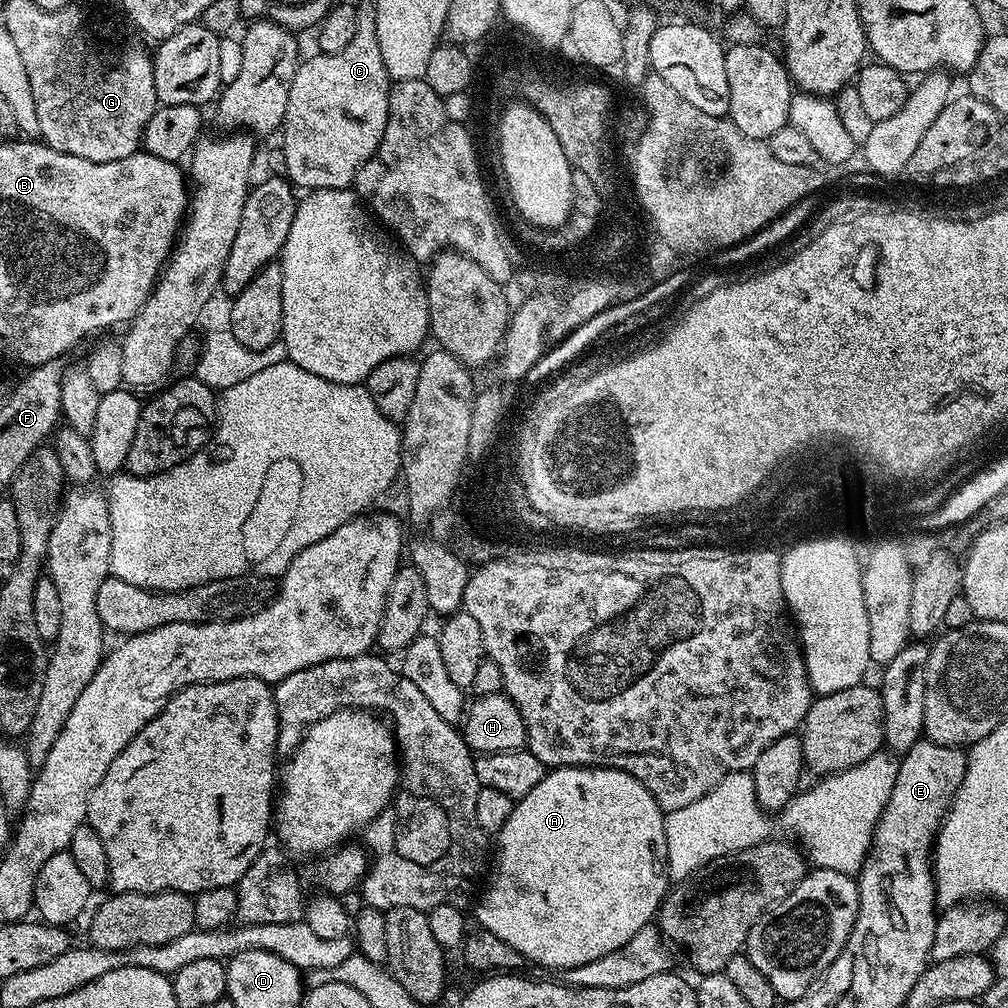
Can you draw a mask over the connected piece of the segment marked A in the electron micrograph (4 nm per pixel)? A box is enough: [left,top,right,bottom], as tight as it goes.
[476,768,670,970]

